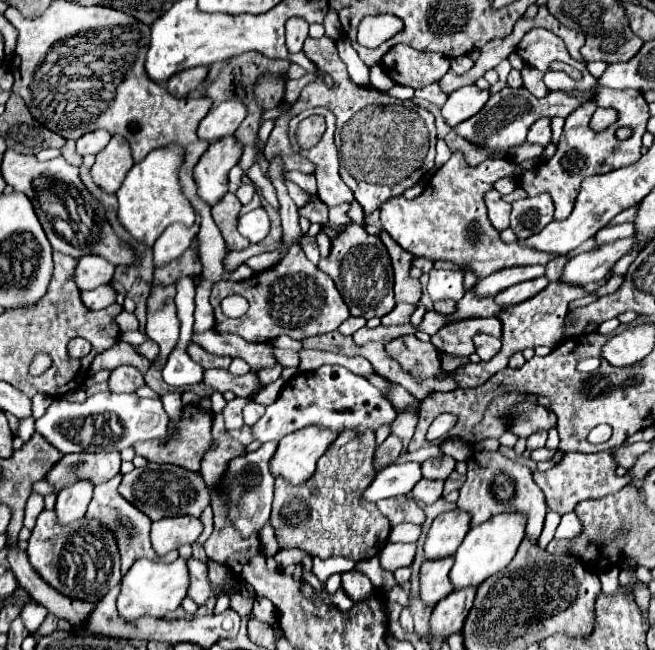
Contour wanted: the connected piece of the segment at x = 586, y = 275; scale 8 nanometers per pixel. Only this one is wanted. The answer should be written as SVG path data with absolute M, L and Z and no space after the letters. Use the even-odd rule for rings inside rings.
M632 234L630 238L622 238L622 242L614 242L610 246L600 246L590 252L584 252L580 256L574 256L566 264L560 280L566 284L578 284L578 286L586 286L588 282L598 282L598 280L606 278L606 274L612 270L612 266L622 256L632 252L636 246L638 246L638 238L636 238L636 234Z

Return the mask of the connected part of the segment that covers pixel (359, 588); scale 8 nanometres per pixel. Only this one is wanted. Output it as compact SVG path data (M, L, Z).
M352 570L352 572L342 574L342 588L352 598L352 602L366 600L372 594L372 590L374 590L370 578L366 574L358 572L358 570Z

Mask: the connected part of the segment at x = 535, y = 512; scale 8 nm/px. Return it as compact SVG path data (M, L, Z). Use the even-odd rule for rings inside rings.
M474 452L466 464L468 474L464 486L460 488L458 510L472 514L472 526L486 522L486 518L496 516L500 512L522 512L528 518L526 538L538 540L548 508L544 502L544 494L532 480L532 472L528 470L528 466L510 460L500 452Z

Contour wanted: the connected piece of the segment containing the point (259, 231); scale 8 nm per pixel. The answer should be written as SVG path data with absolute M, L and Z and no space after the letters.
M256 208L244 216L240 216L238 220L238 230L242 236L246 236L252 244L262 242L268 232L270 232L270 218L266 214L264 208Z

